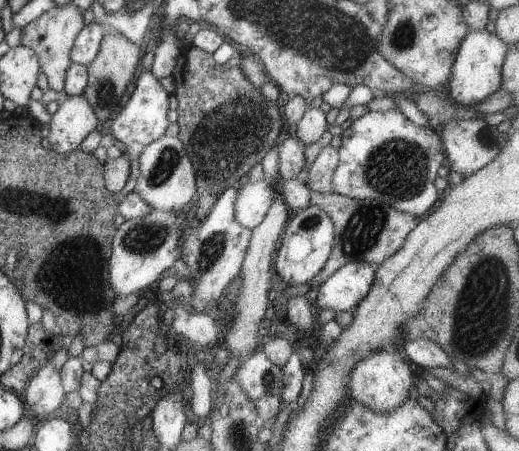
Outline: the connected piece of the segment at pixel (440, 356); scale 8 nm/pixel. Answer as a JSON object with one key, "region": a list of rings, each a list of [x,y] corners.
{"region":[[[417,338],[406,341],[402,349],[412,363],[424,370],[430,370],[435,366],[452,366],[450,357],[430,339]]]}

